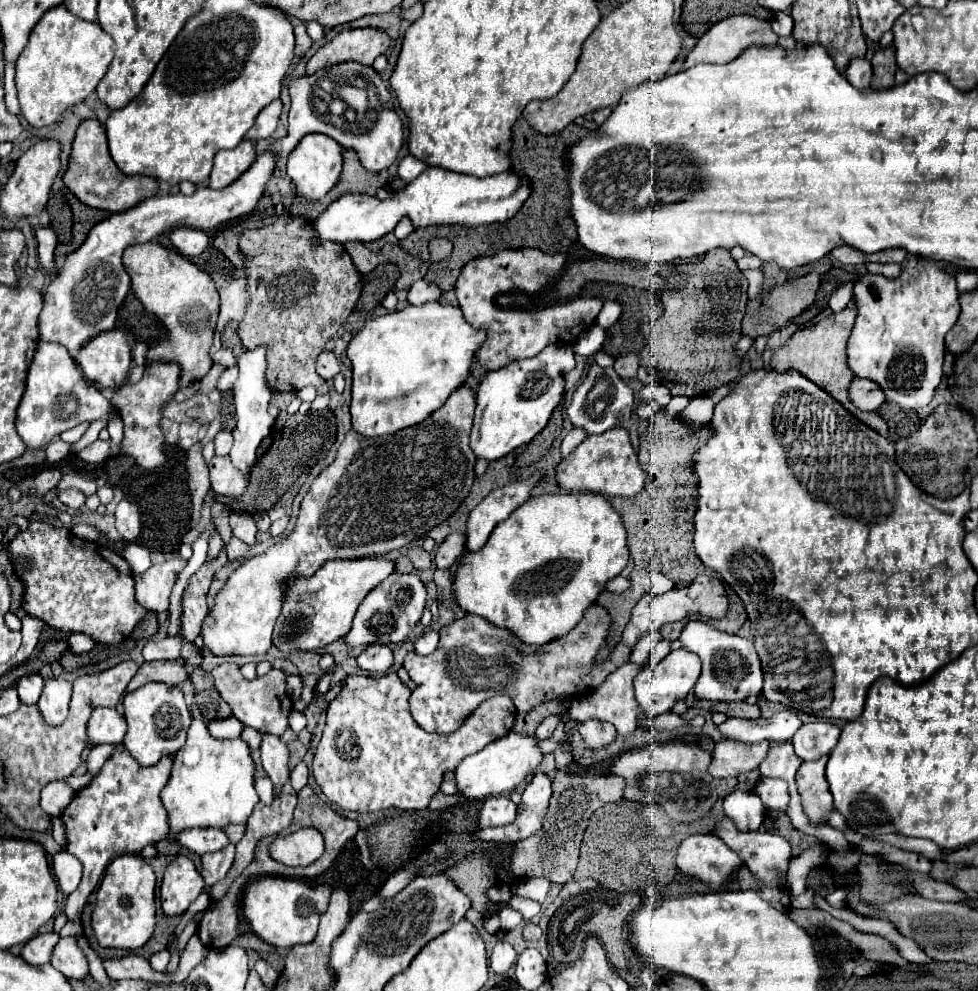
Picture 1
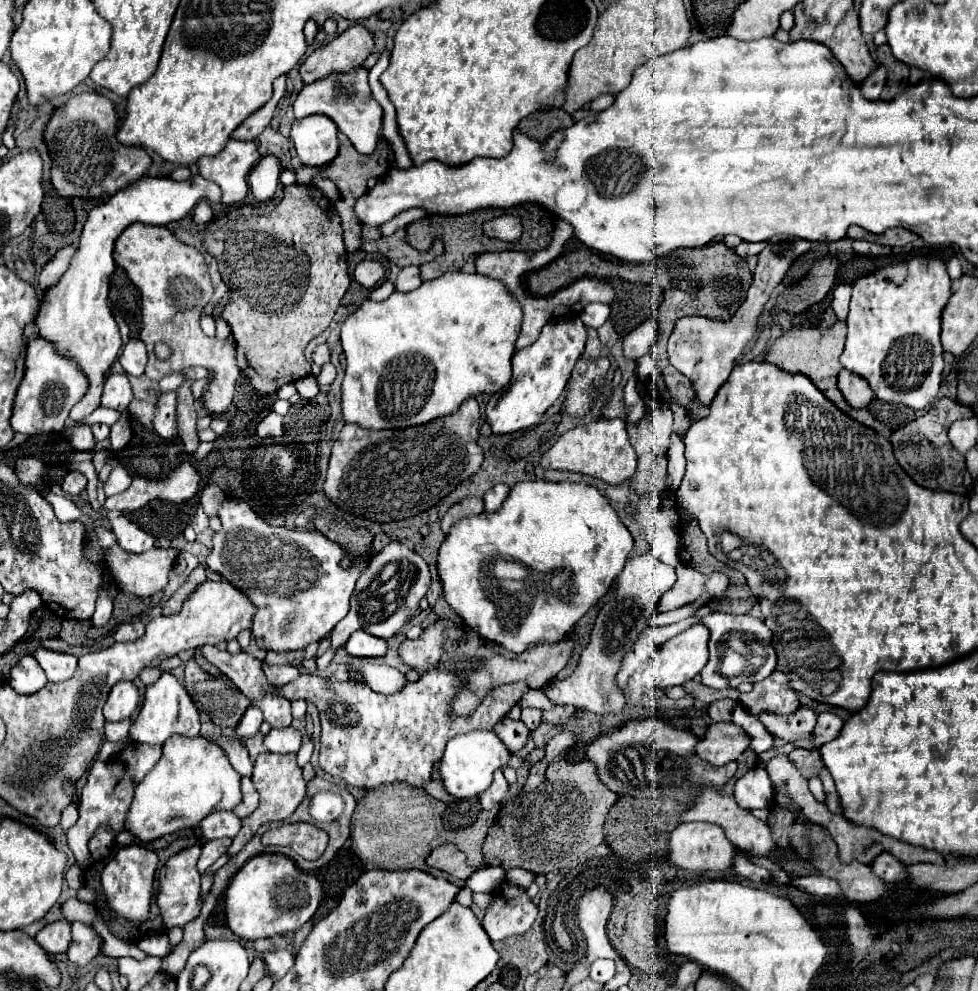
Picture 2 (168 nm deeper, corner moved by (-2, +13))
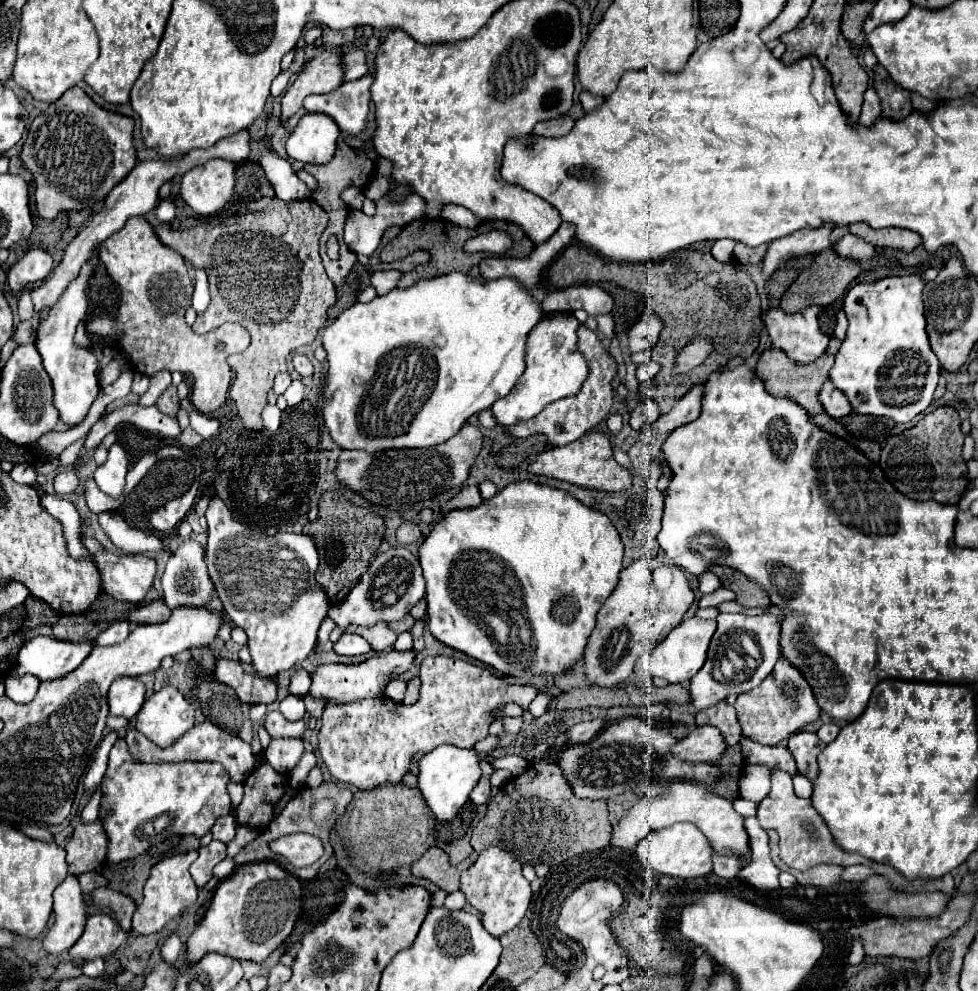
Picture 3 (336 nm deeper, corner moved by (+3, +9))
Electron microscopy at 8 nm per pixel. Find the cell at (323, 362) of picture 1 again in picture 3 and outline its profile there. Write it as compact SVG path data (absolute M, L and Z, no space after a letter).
M295 354L293 356L293 368L299 376L313 376L313 364L305 354Z

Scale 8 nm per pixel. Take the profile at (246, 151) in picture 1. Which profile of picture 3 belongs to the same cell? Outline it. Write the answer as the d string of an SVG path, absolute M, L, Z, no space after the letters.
M209 160L189 170L181 180L181 198L199 214L219 212L235 188L235 166L225 160Z

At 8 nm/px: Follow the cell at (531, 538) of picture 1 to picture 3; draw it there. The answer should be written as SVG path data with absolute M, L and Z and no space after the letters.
M515 482L515 484L505 486L491 500L485 500L477 508L451 510L447 516L443 516L431 528L427 538L423 540L423 544L419 548L419 562L423 568L423 578L427 580L425 598L427 598L427 610L429 610L427 612L429 632L445 646L459 650L459 652L467 654L469 658L475 658L487 666L493 666L503 676L531 680L533 676L539 676L539 674L545 674L545 676L567 674L575 664L581 662L587 640L595 628L595 614L619 582L619 572L623 570L623 542L621 542L617 530L613 528L611 520L605 514L601 514L599 510L591 510L591 508L583 506L579 500L575 500L573 496L569 496L561 490L541 486L535 482L527 482L527 484Z

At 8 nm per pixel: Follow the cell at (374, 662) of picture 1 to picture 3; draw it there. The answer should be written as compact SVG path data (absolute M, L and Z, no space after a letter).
M345 632L339 642L335 642L333 650L337 654L343 654L343 656L359 656L359 654L367 654L371 652L371 646L365 638L361 638L359 634L351 634L351 632Z

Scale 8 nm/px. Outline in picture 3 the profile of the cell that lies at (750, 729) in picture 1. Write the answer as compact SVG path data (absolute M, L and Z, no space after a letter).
M797 732L787 740L787 746L795 758L797 772L807 776L809 780L815 780L819 774L817 756L825 748L825 744L817 738L817 734L815 732Z

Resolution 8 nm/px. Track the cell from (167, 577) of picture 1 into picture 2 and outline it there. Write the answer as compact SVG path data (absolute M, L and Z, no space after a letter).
M120 546L106 550L106 562L110 564L118 588L144 598L166 588L176 556L176 548L152 548L142 554L124 552Z

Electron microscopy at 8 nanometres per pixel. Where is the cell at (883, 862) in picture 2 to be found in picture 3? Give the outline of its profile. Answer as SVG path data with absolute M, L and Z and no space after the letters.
M849 866L849 868L845 868L845 872L841 874L841 878L847 880L847 882L867 880L869 876L873 876L873 872L871 872L869 868L865 868L865 866Z

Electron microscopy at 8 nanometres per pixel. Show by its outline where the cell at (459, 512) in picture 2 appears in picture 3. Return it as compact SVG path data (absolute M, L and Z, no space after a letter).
M465 486L459 494L455 494L447 504L441 506L441 514L447 514L451 510L457 508L471 508L471 506L479 506L481 504L481 494L477 486Z

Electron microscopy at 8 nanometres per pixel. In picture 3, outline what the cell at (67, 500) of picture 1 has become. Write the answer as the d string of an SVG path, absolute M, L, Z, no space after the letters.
M65 470L65 472L59 472L55 476L53 486L55 486L55 492L59 496L63 496L63 494L69 494L69 492L75 492L75 488L79 486L79 478L75 476L73 470Z

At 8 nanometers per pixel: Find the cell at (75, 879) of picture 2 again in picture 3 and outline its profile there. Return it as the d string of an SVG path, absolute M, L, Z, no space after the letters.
M69 876L63 884L57 886L53 892L53 912L55 924L47 932L43 940L43 948L51 954L61 954L69 950L83 934L87 922L87 906L79 880Z

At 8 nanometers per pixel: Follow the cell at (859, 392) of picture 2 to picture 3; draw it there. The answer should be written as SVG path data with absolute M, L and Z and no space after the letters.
M827 380L821 390L819 390L819 402L823 406L823 410L833 416L833 418L843 418L847 414L851 414L849 402L845 400L845 396L841 396L841 392L837 392L837 388L833 388L833 382Z

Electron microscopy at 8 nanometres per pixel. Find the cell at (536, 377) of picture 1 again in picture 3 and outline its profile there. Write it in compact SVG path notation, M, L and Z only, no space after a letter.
M551 314L547 316L529 336L527 342L527 368L517 380L509 396L497 400L491 410L497 418L497 424L503 428L515 426L523 420L537 416L549 402L573 396L581 390L587 378L587 362L577 348L577 318L573 314Z

